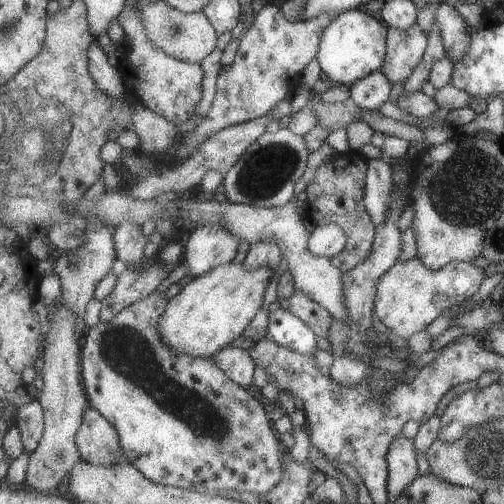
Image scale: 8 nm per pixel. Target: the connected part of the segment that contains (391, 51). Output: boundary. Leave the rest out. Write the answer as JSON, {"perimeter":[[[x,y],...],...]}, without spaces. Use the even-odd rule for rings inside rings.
{"perimeter":[[[417,23],[407,30],[388,29],[388,56],[381,71],[393,84],[405,83],[422,61],[430,35]]]}

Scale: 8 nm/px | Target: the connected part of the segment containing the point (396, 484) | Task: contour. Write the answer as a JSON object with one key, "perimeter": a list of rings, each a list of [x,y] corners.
{"perimeter":[[[401,433],[388,454],[390,503],[403,495],[420,475],[418,457],[414,439]]]}

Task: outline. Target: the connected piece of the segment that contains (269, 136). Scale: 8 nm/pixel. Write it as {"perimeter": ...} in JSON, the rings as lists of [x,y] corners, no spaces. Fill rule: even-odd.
{"perimeter":[[[288,127],[277,132],[266,132],[258,138],[239,162],[226,174],[224,180],[227,200],[254,207],[282,207],[295,197],[295,182],[305,174],[309,147],[305,137]]]}

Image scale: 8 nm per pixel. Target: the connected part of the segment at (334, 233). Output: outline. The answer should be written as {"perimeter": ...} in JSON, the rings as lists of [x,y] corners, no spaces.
{"perimeter":[[[338,224],[316,225],[309,244],[313,254],[320,257],[334,257],[345,250],[348,245],[348,234]]]}

